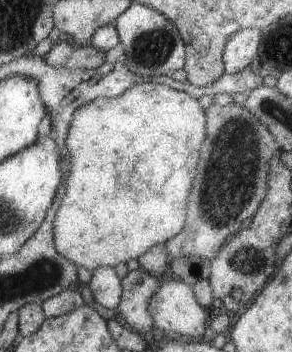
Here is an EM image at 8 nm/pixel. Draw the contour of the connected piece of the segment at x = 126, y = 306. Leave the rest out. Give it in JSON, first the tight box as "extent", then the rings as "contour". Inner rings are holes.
{"extent":[117,268,162,334],"contour":[[[144,268],[128,272],[123,278],[123,300],[117,310],[117,317],[142,334],[151,330],[155,326],[155,318],[149,305],[162,285],[161,278]]]}

